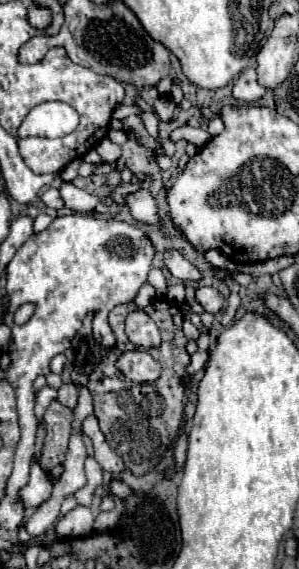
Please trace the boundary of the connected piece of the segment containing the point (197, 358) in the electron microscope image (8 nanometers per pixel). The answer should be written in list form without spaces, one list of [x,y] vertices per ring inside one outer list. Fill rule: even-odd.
[[[201,335],[197,339],[197,345],[199,345],[199,349],[191,355],[191,361],[187,365],[189,375],[195,375],[197,371],[201,371],[209,359],[209,335]]]

